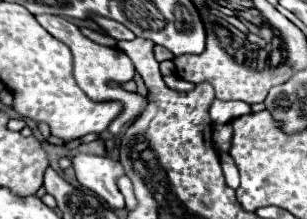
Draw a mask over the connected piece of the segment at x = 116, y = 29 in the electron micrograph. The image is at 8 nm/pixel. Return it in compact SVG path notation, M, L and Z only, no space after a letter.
M92 16L112 38L116 38L117 41L120 40L127 40L130 41L132 38L135 38L136 36L134 33L126 28L123 24L120 24L119 22L114 22L114 20L106 20L106 18L102 18L102 16Z

